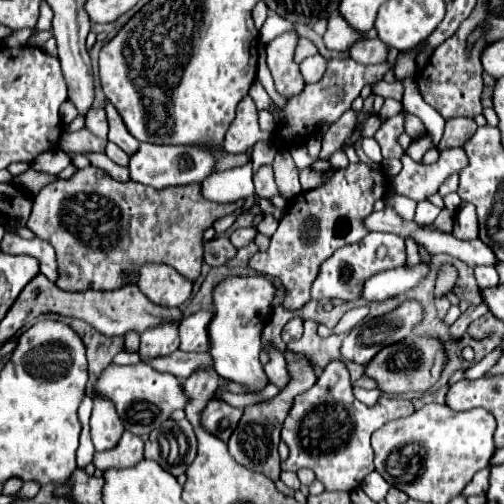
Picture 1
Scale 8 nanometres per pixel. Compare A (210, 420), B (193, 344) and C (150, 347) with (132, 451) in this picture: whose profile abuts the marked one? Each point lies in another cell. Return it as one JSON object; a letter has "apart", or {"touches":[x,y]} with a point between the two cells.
{"A":"apart","B":"apart","C":"apart"}

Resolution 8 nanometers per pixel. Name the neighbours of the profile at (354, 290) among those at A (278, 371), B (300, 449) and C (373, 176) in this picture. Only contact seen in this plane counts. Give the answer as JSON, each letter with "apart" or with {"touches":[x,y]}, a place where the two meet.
{"A":"apart","B":"apart","C":{"touches":[330,256]}}

